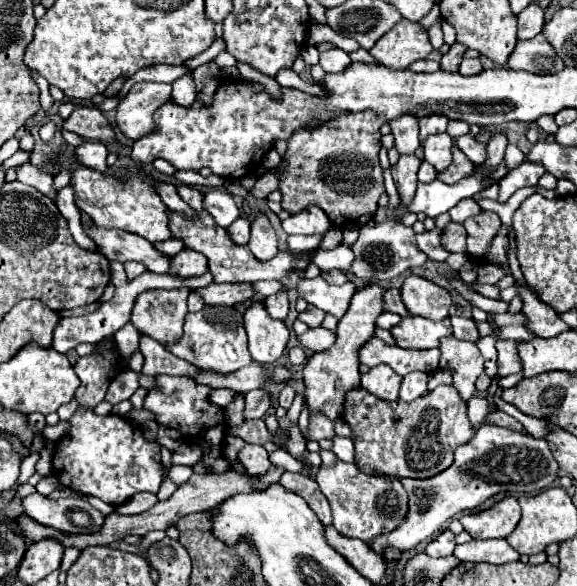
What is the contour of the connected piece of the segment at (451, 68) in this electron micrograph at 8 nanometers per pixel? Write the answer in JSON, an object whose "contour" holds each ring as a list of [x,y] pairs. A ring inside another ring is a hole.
{"contour":[[[454,43],[454,45],[450,47],[450,51],[448,51],[446,55],[442,55],[442,63],[440,63],[442,71],[448,71],[448,73],[458,71],[458,65],[460,65],[460,61],[462,61],[462,53],[464,53],[464,51],[466,51],[464,45]]]}

